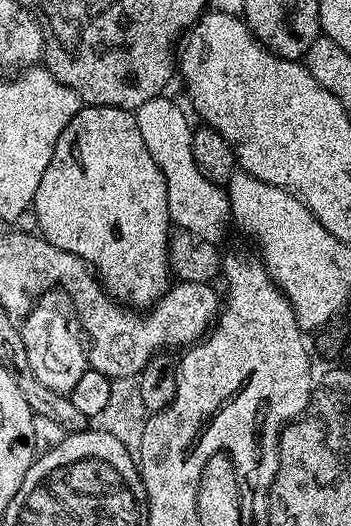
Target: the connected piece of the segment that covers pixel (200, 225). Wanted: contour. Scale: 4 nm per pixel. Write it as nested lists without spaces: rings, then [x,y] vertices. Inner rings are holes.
[[[168,94],[150,98],[150,102],[142,102],[142,106],[134,109],[138,131],[142,133],[142,142],[146,142],[150,158],[158,162],[158,170],[162,170],[166,178],[166,202],[173,225],[182,230],[190,230],[190,234],[198,234],[198,238],[206,242],[219,245],[224,236],[224,227],[230,224],[228,193],[221,185],[202,178],[198,166],[194,166],[194,128],[193,125],[188,125],[189,113],[185,112]]]

